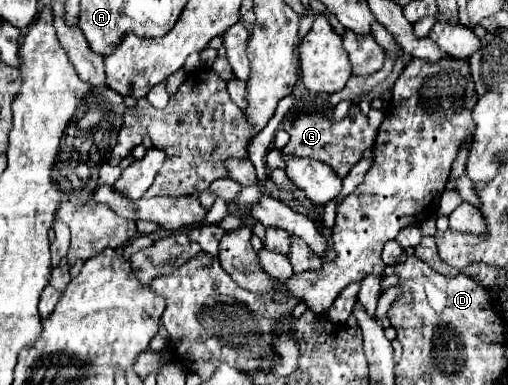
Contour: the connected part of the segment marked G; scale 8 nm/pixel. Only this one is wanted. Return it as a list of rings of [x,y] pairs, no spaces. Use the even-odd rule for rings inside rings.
[[[352,105],[342,121],[332,121],[328,115],[322,113],[298,113],[298,115],[294,113],[294,115],[286,115],[282,127],[290,135],[290,141],[282,149],[284,155],[318,159],[330,165],[340,179],[344,179],[348,171],[362,159],[364,149],[372,149],[376,139],[376,129],[368,125],[368,117],[360,113],[358,105]]]

